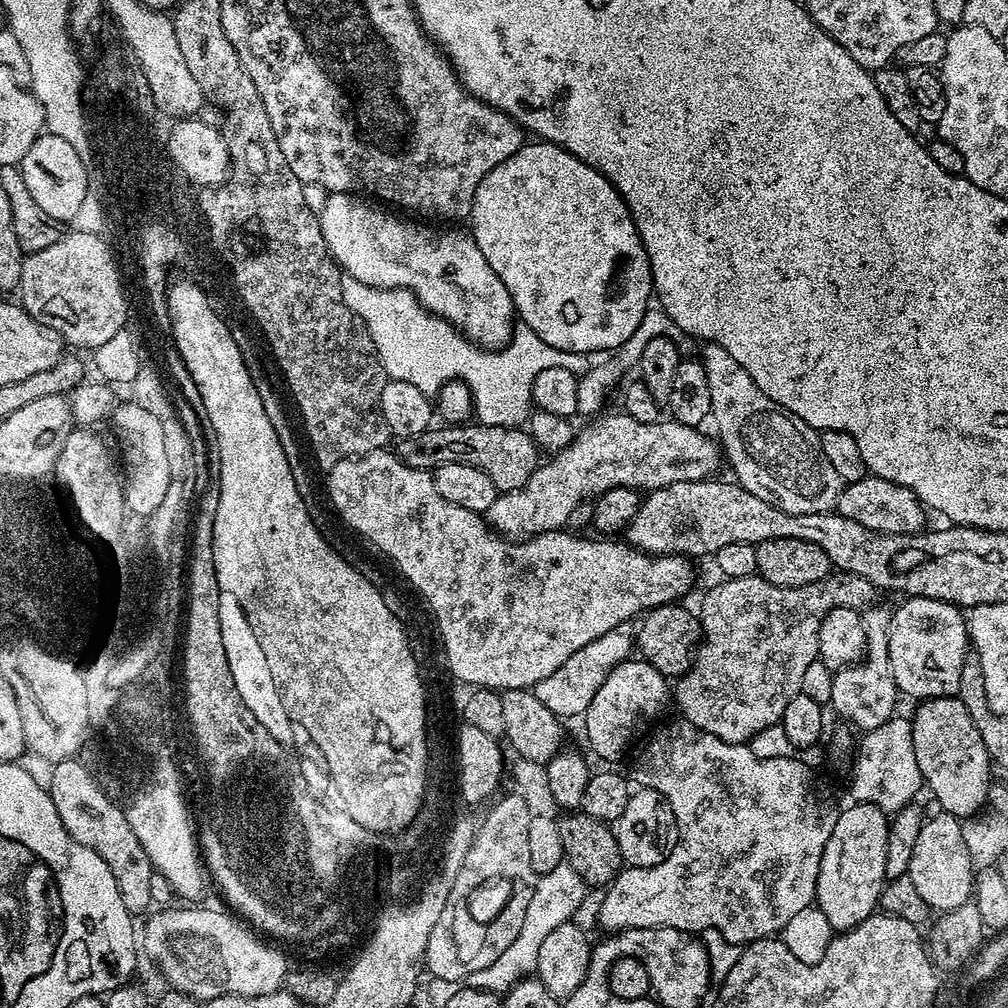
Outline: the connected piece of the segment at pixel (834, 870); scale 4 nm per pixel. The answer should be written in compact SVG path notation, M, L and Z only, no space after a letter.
M857 802L849 805L849 808L839 809L840 817L838 822L834 822L834 834L830 834L830 842L826 842L814 901L837 933L858 927L877 911L880 892L886 883L889 817L876 805Z

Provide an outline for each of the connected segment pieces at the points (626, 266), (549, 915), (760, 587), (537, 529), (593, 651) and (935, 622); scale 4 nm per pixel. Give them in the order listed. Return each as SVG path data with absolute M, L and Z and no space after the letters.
M526 142L518 151L510 154L510 158L498 162L498 166L494 166L494 170L490 170L490 174L486 174L486 178L482 178L482 182L478 182L472 203L471 224L470 235L478 242L478 250L482 250L482 254L486 254L486 262L494 270L494 274L498 274L498 278L502 278L506 290L512 296L515 315L519 319L521 316L524 319L521 320L523 327L534 330L534 334L538 334L538 338L542 338L542 342L563 352L593 354L592 352L600 352L603 348L608 348L607 350L619 348L632 337L634 330L638 330L654 296L652 267L626 202L621 198L620 191L601 174L600 169L591 168L586 162L574 158L574 154L570 154L564 148L559 148L556 144Z
M566 862L559 864L552 871L543 873L537 879L521 933L496 963L491 963L485 970L475 971L469 977L469 985L480 991L504 994L517 981L533 975L536 971L538 951L543 939L555 927L569 923L575 917L573 915L582 904L584 892L586 892L584 881Z
M839 570L833 571L831 575L825 577L824 580L814 582L812 585L804 585L801 588L787 588L786 586L776 586L772 582L763 579L759 574L755 576L747 576L746 578L734 578L733 580L724 578L719 581L704 596L704 601L698 607L698 615L700 618L700 631L702 639L693 655L692 667L679 677L674 684L674 704L680 707L680 712L685 721L694 726L698 726L702 730L706 730L710 734L714 734L718 738L722 738L722 742L730 742L731 744L748 744L756 735L761 734L762 730L767 727L779 725L786 714L786 706L790 703L790 698L794 698L801 692L802 680L805 677L806 670L810 664L818 660L820 651L818 650L818 630L822 630L822 618L826 618L826 614L835 608L855 608L863 610L873 603L872 600L878 596L878 589L866 582L866 578L862 578L858 574L850 574Z
M623 414L600 416L597 420L590 421L584 429L580 428L566 447L549 455L536 467L526 486L499 493L495 502L489 506L486 519L505 538L527 538L563 529L574 506L591 501L611 488L626 486L637 490L651 490L665 488L674 482L709 479L715 473L712 471L722 464L722 452L711 435L703 436L702 433L700 428L691 428L671 418L647 424L634 422L634 418Z
M628 624L602 634L602 638L594 638L594 642L586 642L586 646L570 654L570 658L566 658L566 662L562 662L562 666L558 666L554 674L542 678L534 685L538 702L542 702L542 706L546 706L546 710L550 710L558 718L583 717L607 675L624 660L629 659L633 652L634 632Z
M909 596L901 599L897 608L891 609L890 622L890 670L894 670L894 682L901 693L913 696L916 702L933 700L939 696L956 696L958 682L962 682L962 666L970 651L970 633L967 619L961 609L945 600L925 596Z

